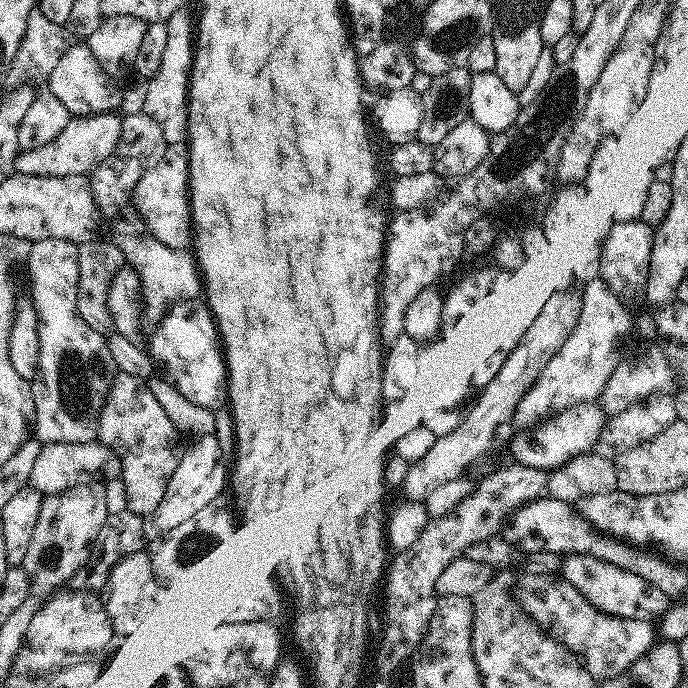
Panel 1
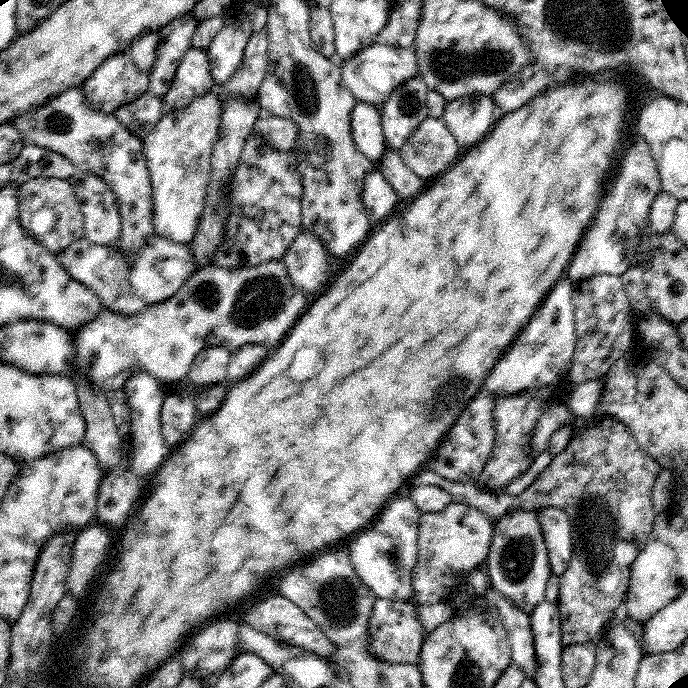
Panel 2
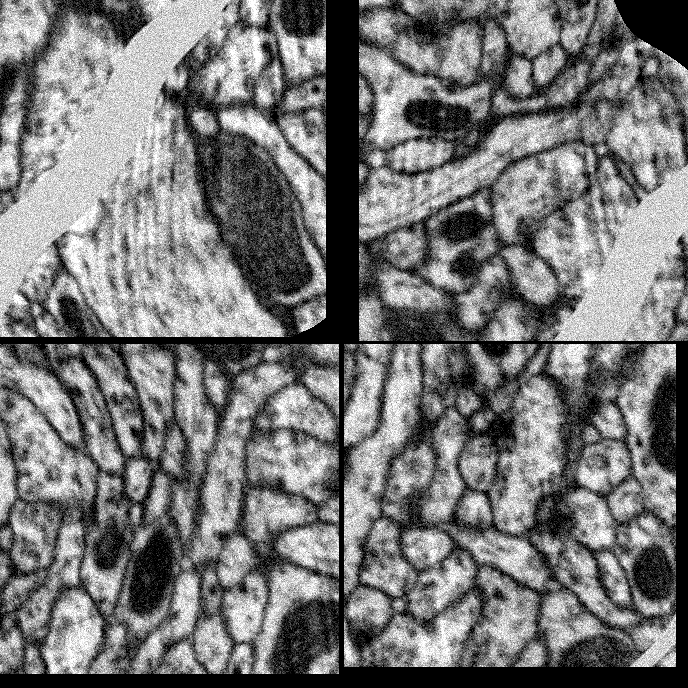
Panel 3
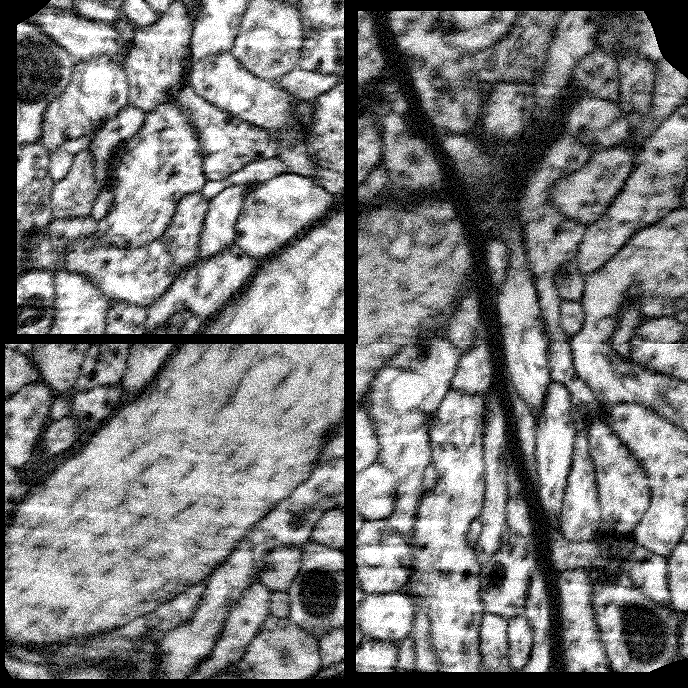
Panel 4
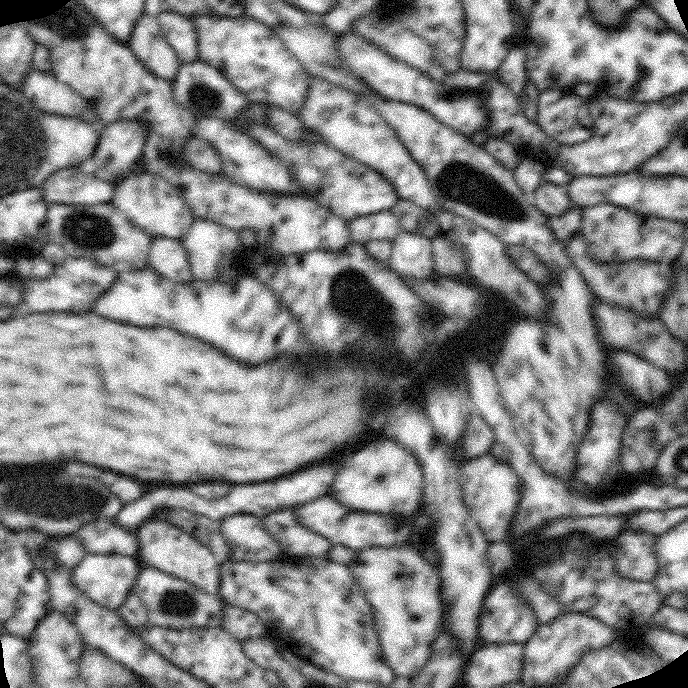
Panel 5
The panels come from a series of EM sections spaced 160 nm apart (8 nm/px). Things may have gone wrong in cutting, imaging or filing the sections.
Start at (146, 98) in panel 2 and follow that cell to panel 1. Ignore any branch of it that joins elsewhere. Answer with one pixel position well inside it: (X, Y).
(677, 322)

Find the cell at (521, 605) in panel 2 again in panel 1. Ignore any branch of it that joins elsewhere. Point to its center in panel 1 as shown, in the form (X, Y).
(75, 359)

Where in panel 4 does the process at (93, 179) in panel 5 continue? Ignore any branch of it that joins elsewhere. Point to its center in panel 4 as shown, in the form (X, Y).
(339, 643)

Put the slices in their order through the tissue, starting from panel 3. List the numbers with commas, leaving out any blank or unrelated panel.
3, 5, 4, 1, 2

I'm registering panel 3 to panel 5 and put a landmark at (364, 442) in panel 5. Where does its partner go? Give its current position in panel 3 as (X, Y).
(397, 271)

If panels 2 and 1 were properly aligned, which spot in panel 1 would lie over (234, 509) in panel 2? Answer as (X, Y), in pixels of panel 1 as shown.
(322, 560)

